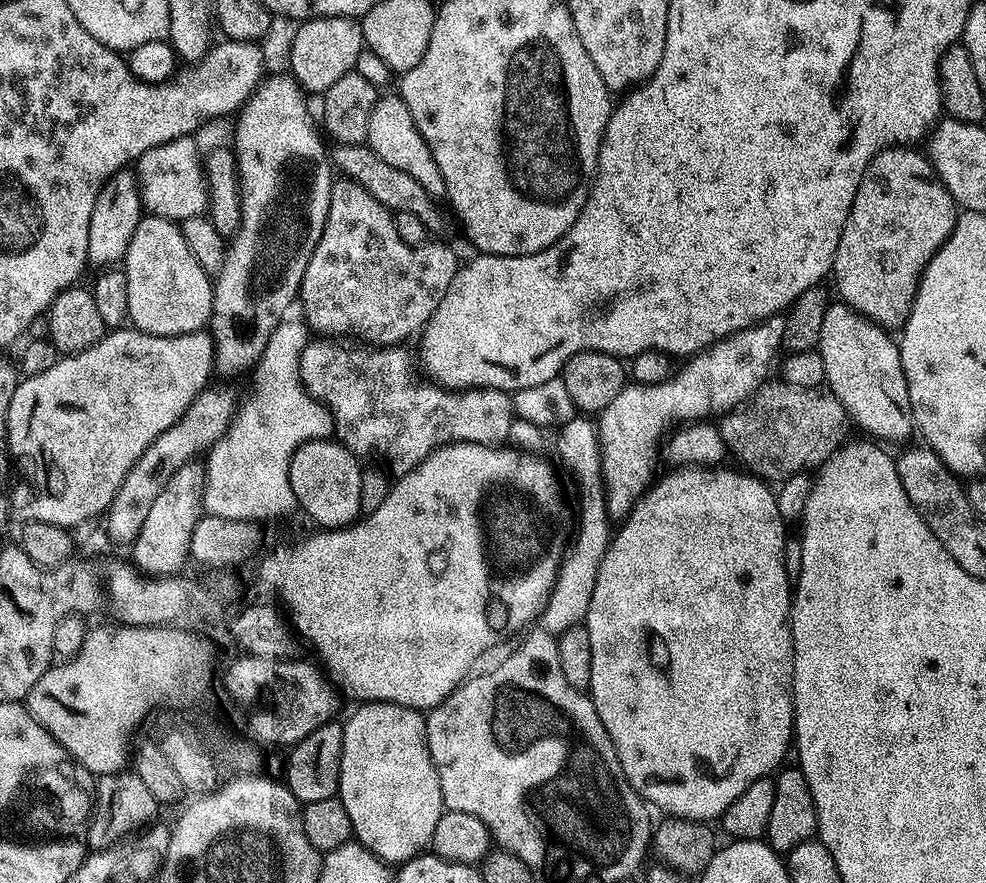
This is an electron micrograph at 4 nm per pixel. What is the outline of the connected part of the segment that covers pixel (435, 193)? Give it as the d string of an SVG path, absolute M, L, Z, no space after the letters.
M398 94L381 95L370 114L370 130L367 147L371 148L382 162L402 170L402 174L410 174L418 186L422 186L434 198L445 195L442 182L442 170L438 170L438 162L434 162L434 154L430 154L430 146L422 138L418 126L414 126L414 118L410 118L410 110L406 110L406 102Z

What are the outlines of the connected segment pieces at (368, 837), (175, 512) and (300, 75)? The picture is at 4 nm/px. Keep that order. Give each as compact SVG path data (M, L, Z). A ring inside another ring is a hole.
M364 702L349 720L343 721L344 745L342 746L342 770L338 799L350 814L355 843L370 849L374 855L389 865L396 866L412 859L432 843L434 826L446 811L442 798L442 786L438 786L438 774L428 753L428 726L423 711L401 704Z
M189 462L178 466L174 474L170 474L170 482L162 486L158 498L142 522L142 530L138 530L138 538L130 545L131 563L141 572L154 576L171 576L179 573L184 563L189 563L194 538L194 526L204 517L204 491L206 490L207 467L200 462Z
M316 16L313 20L303 21L300 28L292 36L292 45L288 48L288 64L290 75L300 83L305 93L323 94L327 88L334 86L338 78L342 78L348 72L353 71L358 62L358 54L366 51L364 46L364 35L359 23L351 16Z

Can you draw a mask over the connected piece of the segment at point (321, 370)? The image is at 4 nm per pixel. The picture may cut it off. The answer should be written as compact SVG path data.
M312 338L302 350L300 377L304 389L320 401L332 415L334 436L337 441L364 458L367 452L376 451L388 459L390 467L401 477L414 469L436 448L444 444L490 444L499 445L512 428L514 413L509 393L496 388L465 388L447 390L433 383L419 384L412 377L412 366L400 346L352 346L343 348L343 343L333 339Z

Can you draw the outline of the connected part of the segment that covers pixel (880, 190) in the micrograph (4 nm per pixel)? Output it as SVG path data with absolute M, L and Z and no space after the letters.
M908 146L882 148L869 162L832 259L830 276L836 279L839 299L885 330L903 329L920 285L920 275L926 270L930 258L934 258L936 251L948 240L958 215L956 201L938 178L927 155L912 150Z

